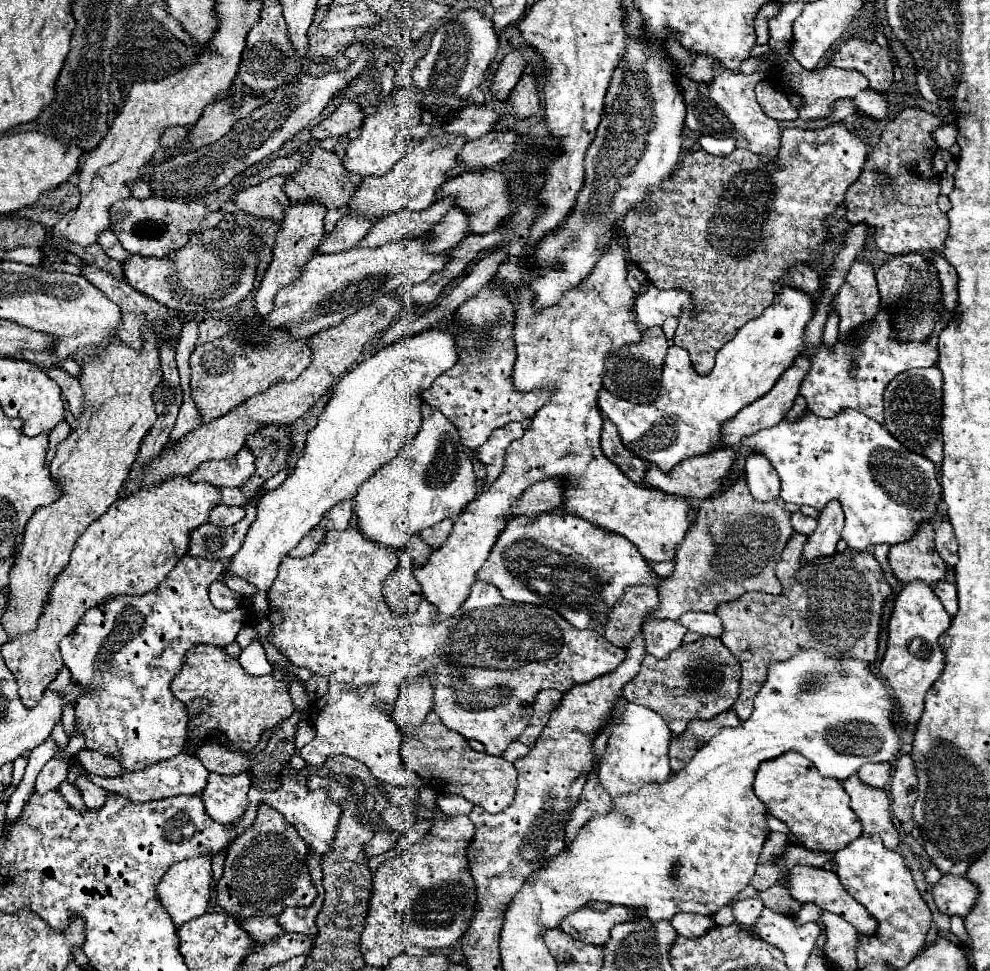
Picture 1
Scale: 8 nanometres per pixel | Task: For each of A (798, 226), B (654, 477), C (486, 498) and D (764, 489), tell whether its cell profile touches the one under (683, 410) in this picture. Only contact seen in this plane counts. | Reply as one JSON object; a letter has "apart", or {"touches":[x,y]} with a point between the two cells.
{"A":{"touches":[724,344]},"B":{"touches":[682,460]},"C":{"touches":[598,402]},"D":"apart"}

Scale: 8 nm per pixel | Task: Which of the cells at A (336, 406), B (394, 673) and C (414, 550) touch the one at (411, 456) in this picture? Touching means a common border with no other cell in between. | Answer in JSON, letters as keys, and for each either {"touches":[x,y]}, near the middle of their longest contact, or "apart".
{"A":{"touches":[395,455]},"B":{"touches":[372,541]},"C":{"touches":[407,541]}}

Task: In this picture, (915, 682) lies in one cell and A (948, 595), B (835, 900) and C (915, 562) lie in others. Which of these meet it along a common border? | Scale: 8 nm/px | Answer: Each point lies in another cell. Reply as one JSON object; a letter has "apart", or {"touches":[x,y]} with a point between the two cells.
{"A":{"touches":[941,602]},"B":"apart","C":{"touches":[919,579]}}

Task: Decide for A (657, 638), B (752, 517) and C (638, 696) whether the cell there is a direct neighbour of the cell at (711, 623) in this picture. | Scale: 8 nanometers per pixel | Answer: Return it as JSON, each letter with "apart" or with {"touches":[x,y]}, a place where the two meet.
{"A":{"touches":[682,625]},"B":{"touches":[695,611]},"C":{"touches":[710,636]}}

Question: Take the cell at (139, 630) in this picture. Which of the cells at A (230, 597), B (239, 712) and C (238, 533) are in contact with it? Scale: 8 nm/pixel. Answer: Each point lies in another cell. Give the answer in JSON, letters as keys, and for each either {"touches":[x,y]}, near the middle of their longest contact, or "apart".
{"A":{"touches":[213,605]},"B":{"touches":[183,665]},"C":{"touches":[203,557]}}

